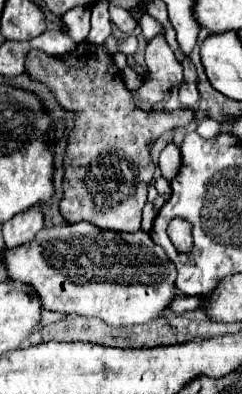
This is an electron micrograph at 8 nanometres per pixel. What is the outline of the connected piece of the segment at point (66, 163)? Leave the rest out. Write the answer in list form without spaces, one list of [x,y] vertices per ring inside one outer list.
[[[89,41],[59,57],[31,49],[25,55],[25,73],[45,83],[57,95],[57,103],[75,115],[75,127],[63,153],[63,197],[59,199],[59,209],[65,221],[89,221],[99,229],[127,233],[139,231],[147,187],[155,173],[147,145],[163,131],[191,123],[195,119],[193,111],[145,113],[137,109],[113,63],[113,55],[103,45]]]

